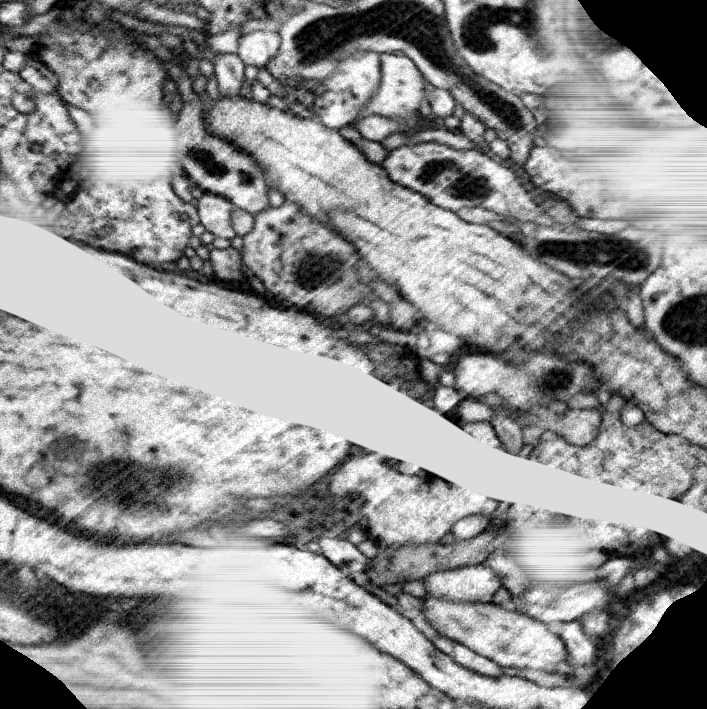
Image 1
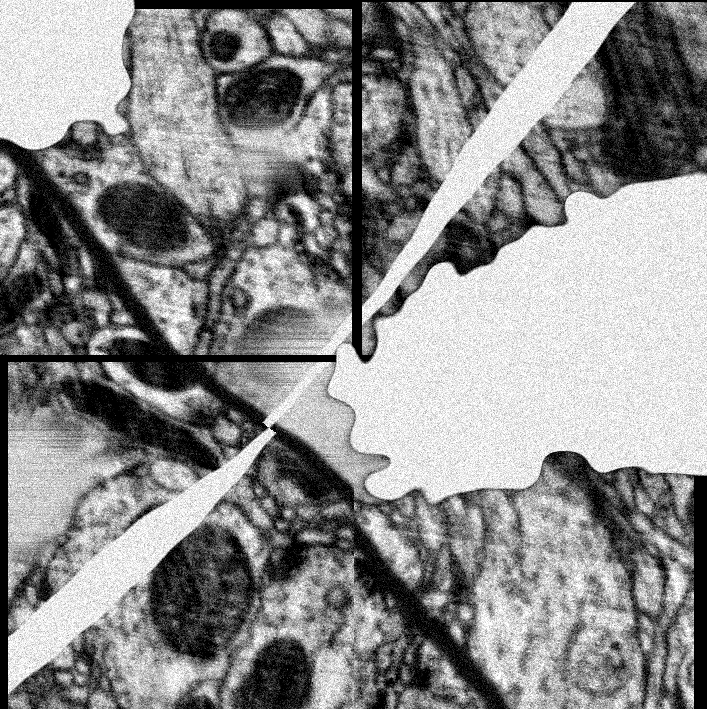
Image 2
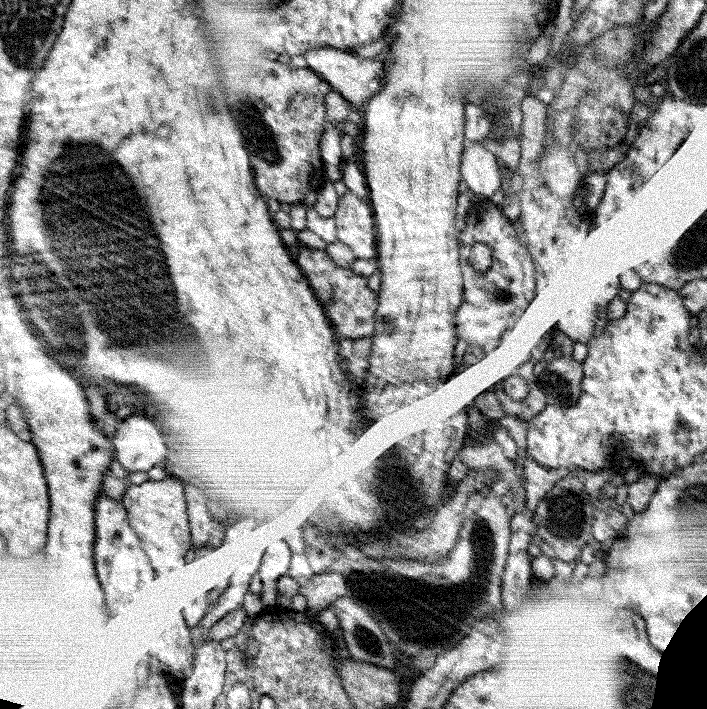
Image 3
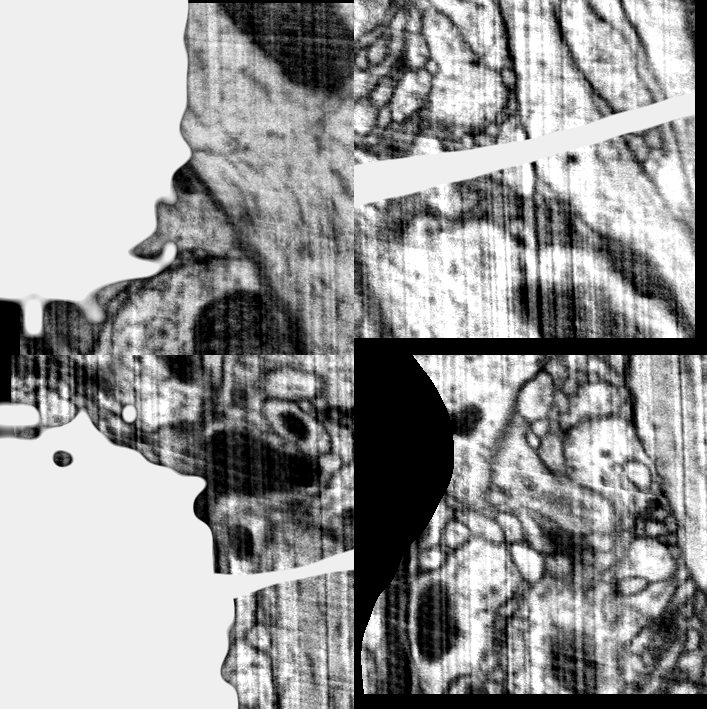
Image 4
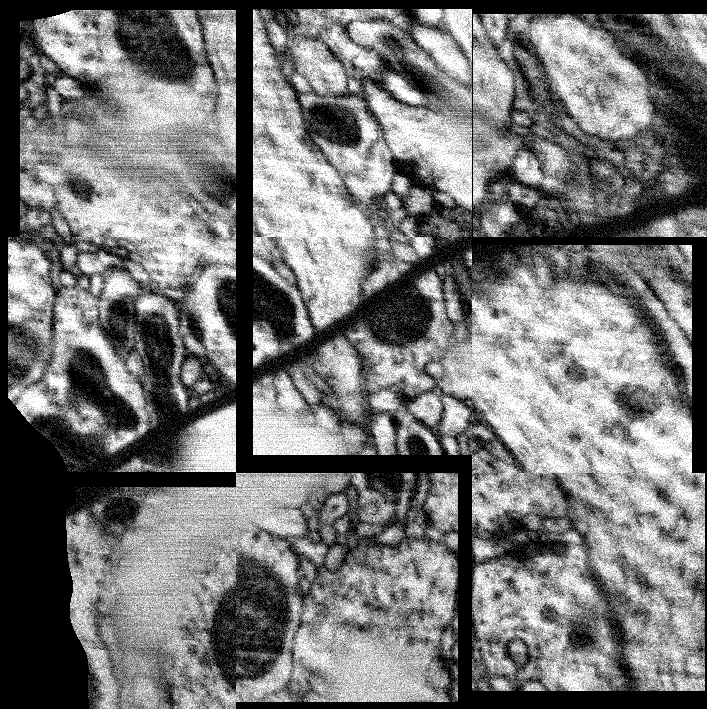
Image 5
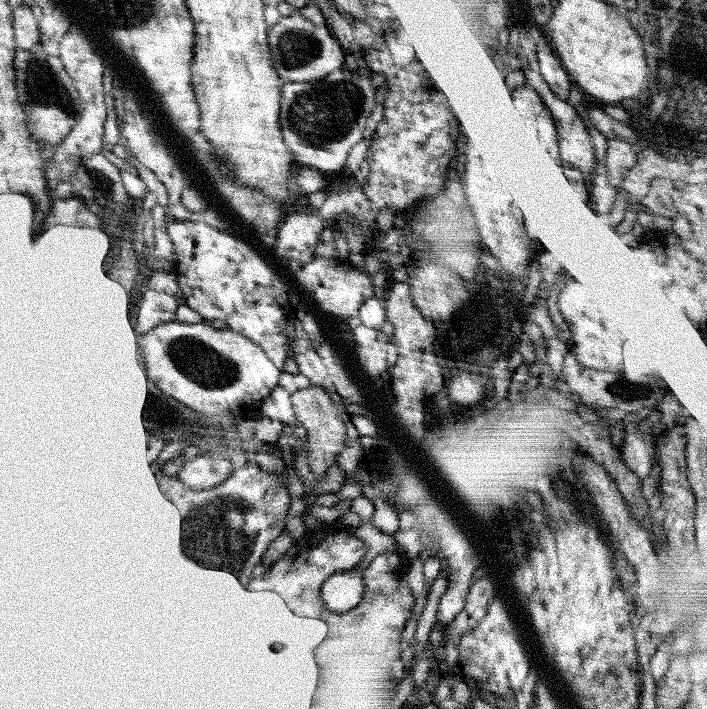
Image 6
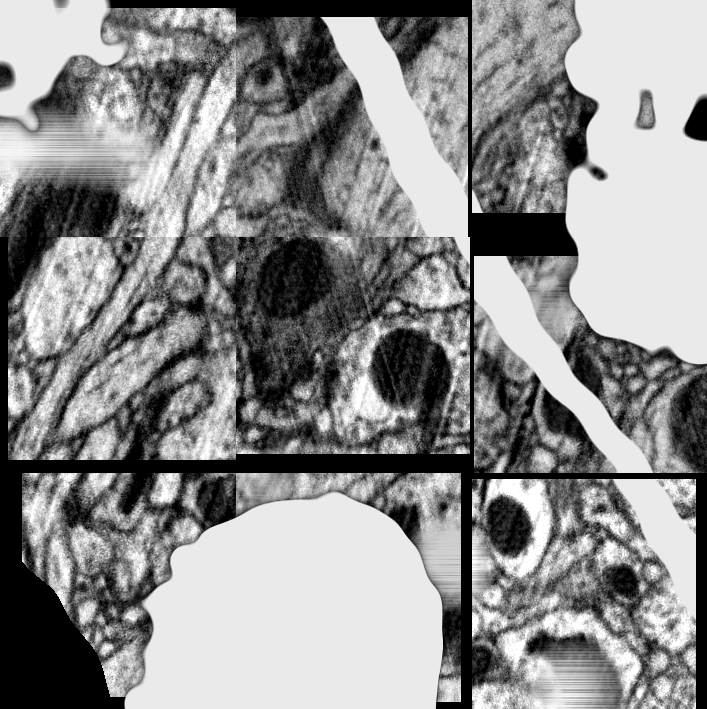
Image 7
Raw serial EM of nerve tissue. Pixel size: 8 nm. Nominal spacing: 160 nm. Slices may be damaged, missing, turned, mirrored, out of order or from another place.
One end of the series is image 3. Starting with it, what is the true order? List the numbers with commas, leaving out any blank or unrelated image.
3, 4, 1, 5, 7, 2, 6

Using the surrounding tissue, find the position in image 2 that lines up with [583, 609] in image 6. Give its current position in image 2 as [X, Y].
[570, 595]

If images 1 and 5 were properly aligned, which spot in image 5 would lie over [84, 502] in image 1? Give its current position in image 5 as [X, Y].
[658, 351]

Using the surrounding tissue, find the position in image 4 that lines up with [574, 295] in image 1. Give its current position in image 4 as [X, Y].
[250, 477]

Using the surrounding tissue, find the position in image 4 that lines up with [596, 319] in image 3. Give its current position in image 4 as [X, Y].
[529, 476]

